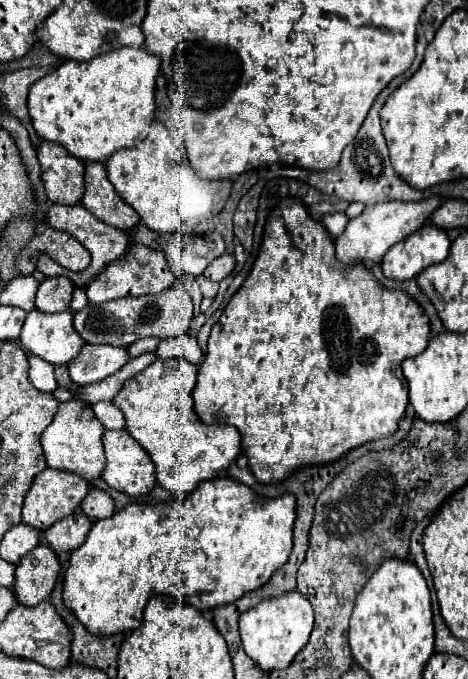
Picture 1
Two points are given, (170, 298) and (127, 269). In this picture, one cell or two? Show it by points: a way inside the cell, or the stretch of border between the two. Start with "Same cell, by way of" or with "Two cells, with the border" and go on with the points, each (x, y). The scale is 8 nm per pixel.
Two cells, with the border (89, 304), (100, 305), (105, 303), (105, 301), (118, 298), (156, 295), (176, 284)

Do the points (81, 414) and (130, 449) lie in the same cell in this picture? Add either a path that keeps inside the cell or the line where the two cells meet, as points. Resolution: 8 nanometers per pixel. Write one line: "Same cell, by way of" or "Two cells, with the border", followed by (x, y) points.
Two cells, with the border (101, 478), (103, 469), (106, 465), (105, 450), (102, 440), (104, 432), (106, 430)

